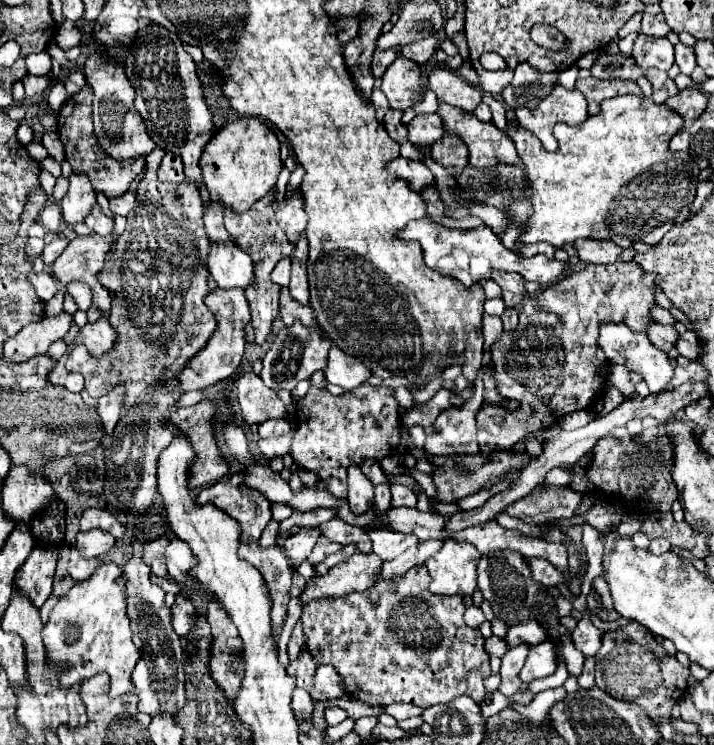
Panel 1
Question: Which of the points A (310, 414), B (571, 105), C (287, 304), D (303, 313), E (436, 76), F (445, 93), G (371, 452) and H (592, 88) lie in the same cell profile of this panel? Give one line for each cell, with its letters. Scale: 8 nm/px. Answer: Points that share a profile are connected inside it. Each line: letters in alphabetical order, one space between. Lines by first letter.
A G
B
C D
E F
H

